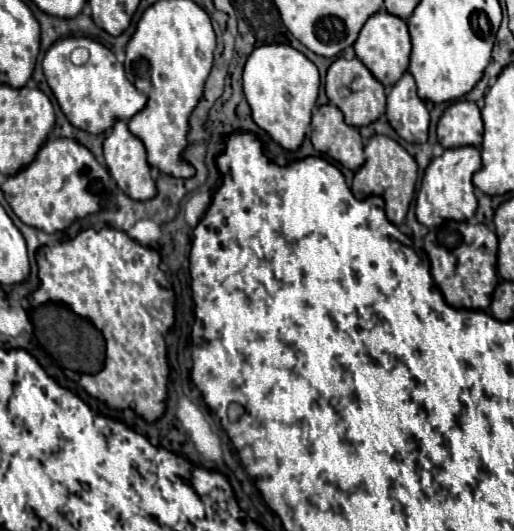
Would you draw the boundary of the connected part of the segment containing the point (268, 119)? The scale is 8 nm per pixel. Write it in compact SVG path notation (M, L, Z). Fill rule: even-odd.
M264 44L252 50L244 66L244 94L252 108L254 122L266 130L272 140L288 150L296 150L310 124L310 114L318 98L320 74L300 50L290 44Z

